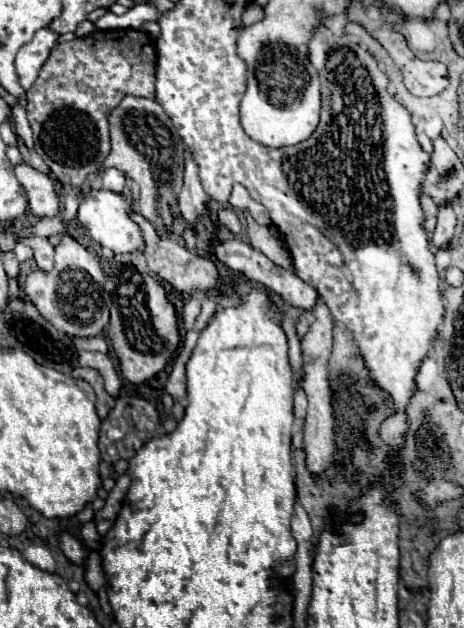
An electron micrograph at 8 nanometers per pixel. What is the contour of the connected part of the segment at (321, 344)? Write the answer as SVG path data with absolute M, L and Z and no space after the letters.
M322 297L316 299L316 305L312 307L312 317L314 321L310 323L308 333L300 339L302 345L302 359L304 359L304 391L308 397L308 413L306 413L306 423L304 423L304 451L306 451L306 463L312 473L322 473L336 451L334 443L334 413L332 413L332 391L328 383L328 359L332 351L332 329L334 321L332 315L324 303Z

